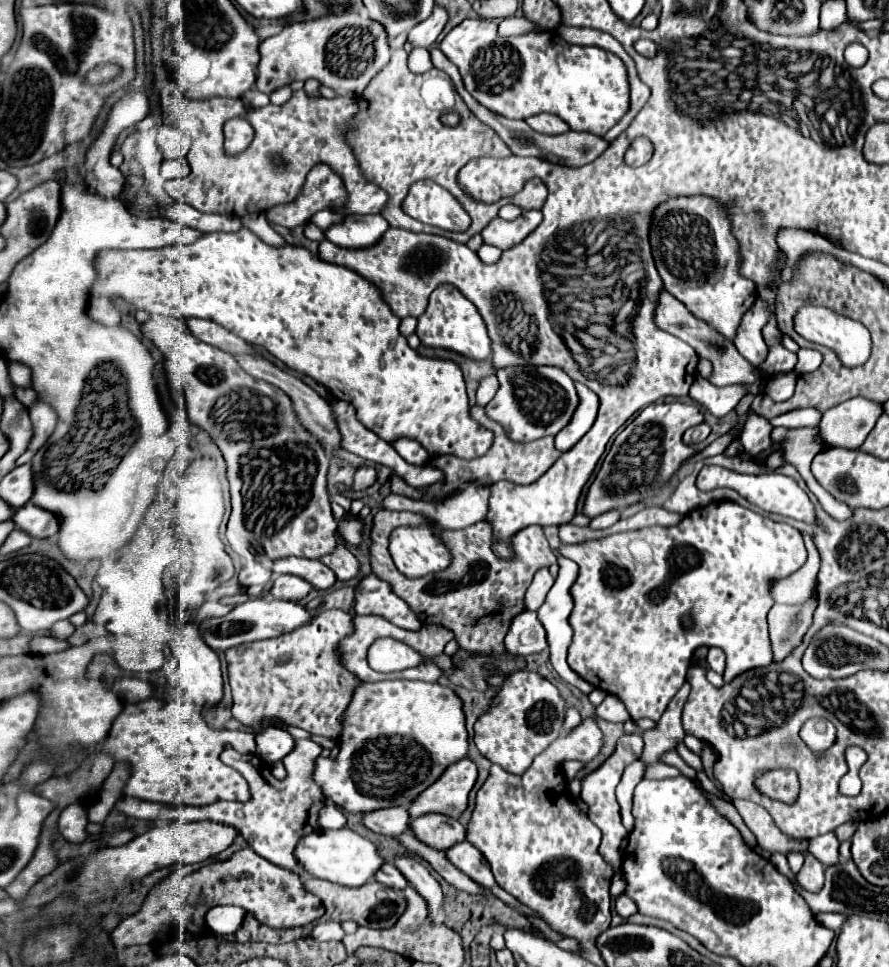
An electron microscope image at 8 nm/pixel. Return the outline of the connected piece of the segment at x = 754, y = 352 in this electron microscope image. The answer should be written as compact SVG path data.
M758 297L754 307L750 307L744 313L742 323L740 323L736 337L734 337L734 345L738 345L740 353L754 367L762 365L768 355L768 347L762 339L762 327L770 321L770 317L772 317L772 311L768 311L768 303L764 303L764 299Z

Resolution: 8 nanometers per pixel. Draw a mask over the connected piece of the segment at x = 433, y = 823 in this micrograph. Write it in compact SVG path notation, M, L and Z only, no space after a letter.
M428 813L410 821L410 831L418 841L440 851L446 851L454 843L464 841L464 827L456 819L440 813Z

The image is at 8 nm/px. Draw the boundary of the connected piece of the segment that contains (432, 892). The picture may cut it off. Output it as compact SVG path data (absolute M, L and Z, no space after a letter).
M396 857L394 865L406 877L408 885L414 887L428 905L428 919L430 923L440 921L440 913L444 909L444 893L440 883L430 875L430 871L416 859L416 857Z

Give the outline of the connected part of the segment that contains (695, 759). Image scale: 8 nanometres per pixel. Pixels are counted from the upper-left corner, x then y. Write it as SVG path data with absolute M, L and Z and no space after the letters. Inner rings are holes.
M680 741L680 743L676 745L676 749L678 749L678 755L680 755L690 767L694 767L694 769L702 769L702 761L700 761L700 757L698 757L696 753L692 753L692 751L684 745L684 741Z

